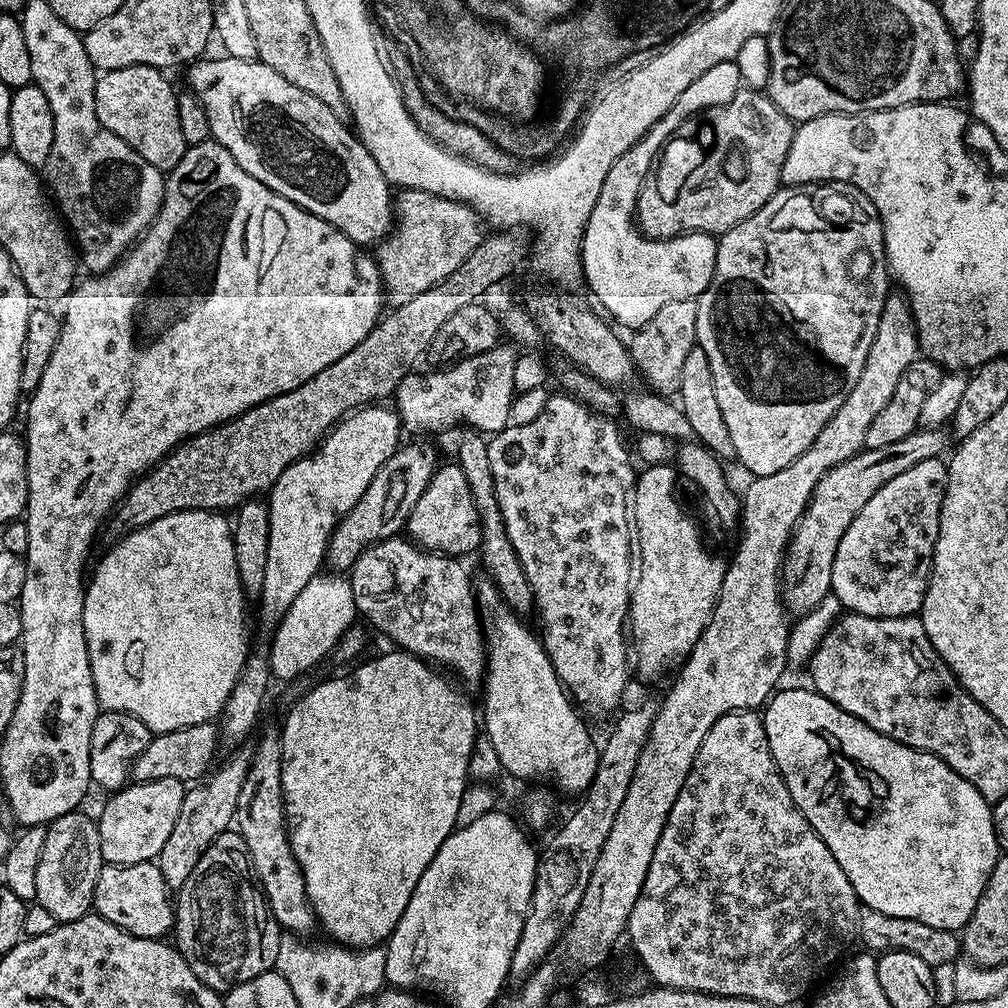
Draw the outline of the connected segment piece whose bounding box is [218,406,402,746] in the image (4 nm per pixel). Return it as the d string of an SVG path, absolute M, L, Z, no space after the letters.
M365 406L349 412L318 447L300 460L296 460L274 482L267 493L266 503L270 510L270 547L266 553L266 578L262 582L260 604L260 640L251 645L244 669L240 672L230 698L224 704L218 727L226 745L240 746L248 739L260 711L264 708L264 695L268 683L273 683L271 639L280 623L286 618L294 598L306 590L315 576L321 575L326 564L328 544L332 532L340 520L354 510L355 504L378 470L401 447L401 418L388 406Z

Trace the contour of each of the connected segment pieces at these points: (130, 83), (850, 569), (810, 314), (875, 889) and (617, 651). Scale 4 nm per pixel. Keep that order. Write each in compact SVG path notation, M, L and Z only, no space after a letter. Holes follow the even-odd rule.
M145 64L126 66L97 75L96 113L98 122L102 122L106 130L118 134L118 138L122 138L122 142L126 142L138 154L142 154L142 158L146 158L150 166L170 170L178 166L178 162L184 157L186 145L182 138L182 126L178 126L178 106L176 105L178 92L177 89L172 89L171 82L164 76L167 75L161 69L151 68Z
M943 459L918 462L918 466L910 466L910 470L898 474L898 478L890 478L890 482L886 482L882 490L878 490L862 510L858 510L858 518L850 522L850 530L846 530L842 542L838 542L832 571L831 595L837 596L849 613L878 618L916 616L919 613L928 589L928 576L932 572L932 551L938 538L940 511L947 485L948 466Z
M828 182L823 187L819 184L781 186L750 218L738 222L738 226L719 237L710 286L706 286L704 293L696 300L696 343L702 350L706 350L706 358L710 358L710 374L714 374L718 407L722 410L726 427L730 429L736 460L744 463L752 471L753 477L778 474L782 466L790 466L790 462L794 462L794 458L798 458L798 454L805 452L810 442L818 438L818 430L822 430L822 426L826 426L826 422L834 418L838 406L846 402L846 394L854 390L854 382L858 382L858 374L862 374L866 366L866 354L870 354L870 342L874 342L878 318L882 314L882 306L889 291L890 273L884 253L884 227L880 215L876 213L870 198L866 198L866 194L853 184ZM848 204L856 204L856 217L848 216Z
M811 687L788 688L777 691L769 699L762 712L764 718L764 729L766 738L770 742L770 754L776 763L776 769L780 771L780 777L786 782L790 790L790 798L798 806L798 810L810 822L810 826L826 842L830 854L842 866L846 878L850 878L850 886L854 886L856 899L865 908L873 908L881 911L882 914L892 915L894 918L908 918L915 921L924 922L927 926L940 927L946 931L956 932L963 929L965 922L974 914L974 906L978 906L978 898L982 898L984 888L988 884L990 874L994 870L998 857L1001 855L1001 848L996 841L994 834L994 822L992 821L992 805L962 774L950 770L942 758L938 758L929 752L923 752L917 748L906 746L894 738L886 738L886 734L878 734L866 722L846 714L834 702L830 702L821 692L813 690Z
M567 394L549 395L542 412L534 422L525 425L510 423L502 431L495 433L487 441L490 456L490 469L494 478L494 494L497 496L498 508L505 523L506 534L513 546L518 562L525 572L526 582L533 592L535 615L540 615L539 635L545 650L548 651L550 662L561 684L570 693L577 709L589 717L600 716L603 712L615 713L621 707L620 699L628 688L628 668L630 672L630 640L626 635L628 619L628 604L632 600L632 585L634 583L634 536L630 531L630 497L638 475L637 469L632 469L633 453L624 445L620 432L616 429L616 420L601 413L593 412L587 404Z

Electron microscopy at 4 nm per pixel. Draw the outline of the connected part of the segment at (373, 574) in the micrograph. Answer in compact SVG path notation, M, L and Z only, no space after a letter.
M397 534L370 545L353 563L350 569L352 593L357 613L365 616L382 635L389 636L397 649L410 652L441 669L453 668L465 680L465 685L479 685L486 667L486 641L480 626L474 582L460 564L463 563L459 559L429 552Z

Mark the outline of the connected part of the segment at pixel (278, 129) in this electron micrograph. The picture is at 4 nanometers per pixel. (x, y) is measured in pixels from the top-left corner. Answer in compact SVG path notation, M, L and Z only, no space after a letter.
M227 54L221 55L221 57L221 60L200 58L189 63L186 68L186 71L188 71L187 87L202 102L202 106L206 110L206 118L210 118L211 139L215 140L217 144L221 144L226 150L230 150L234 162L238 162L238 166L242 166L242 170L246 170L246 174L258 178L258 182L262 182L282 198L294 202L300 208L305 208L310 214L330 222L339 232L346 234L346 238L350 238L358 246L368 246L364 244L375 246L379 244L392 231L394 223L394 192L388 183L388 179L382 174L378 162L374 162L374 158L366 150L366 146L360 140L360 137L354 134L353 129L345 121L338 118L338 114L334 114L334 110L330 110L330 106L326 106L326 102L314 98L314 94L306 94L306 90L298 90L298 86L294 86L294 82L286 82L286 78L282 78L282 74L270 70L270 66L266 66L261 60L243 60Z

